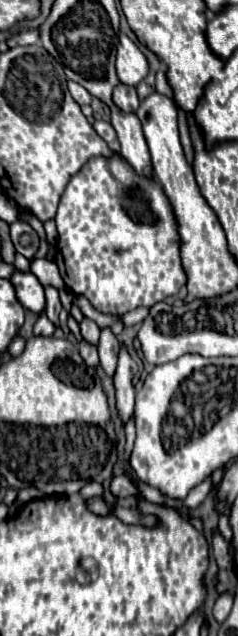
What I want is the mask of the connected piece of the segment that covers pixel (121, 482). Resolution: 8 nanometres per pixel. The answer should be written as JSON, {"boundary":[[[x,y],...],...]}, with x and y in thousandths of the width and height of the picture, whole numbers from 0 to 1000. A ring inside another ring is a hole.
{"boundary":[[[483,747],[483,750],[466,753],[458,772],[466,772],[483,781],[500,781],[500,785],[517,785],[517,781],[542,781],[542,778],[567,778],[567,775],[576,775],[567,763],[559,763],[525,747]]]}

